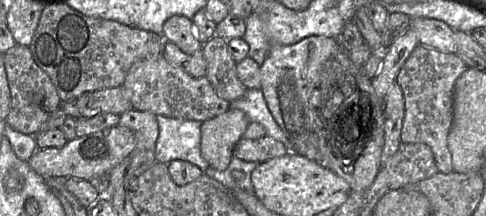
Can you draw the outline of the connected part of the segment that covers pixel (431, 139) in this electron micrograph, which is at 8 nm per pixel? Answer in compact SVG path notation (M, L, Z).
M418 44L396 77L405 101L401 143L428 145L433 152L438 172L444 174L453 171L452 156L448 148L453 118L453 94L457 79L466 69L467 66L456 54L443 53Z

